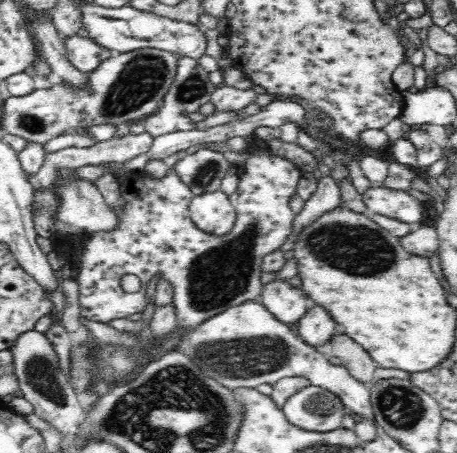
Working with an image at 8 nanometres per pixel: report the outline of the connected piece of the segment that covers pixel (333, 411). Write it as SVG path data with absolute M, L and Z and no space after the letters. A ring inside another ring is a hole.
M313 385L291 395L281 410L289 423L305 431L317 432L340 428L342 417L347 412L337 396Z

